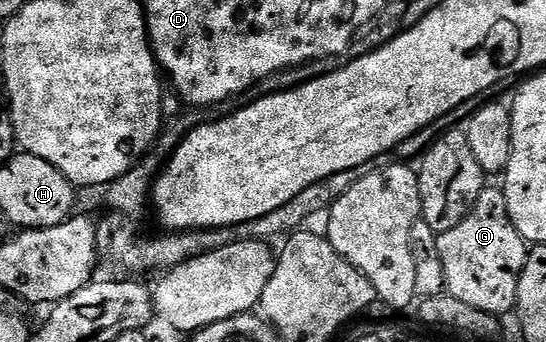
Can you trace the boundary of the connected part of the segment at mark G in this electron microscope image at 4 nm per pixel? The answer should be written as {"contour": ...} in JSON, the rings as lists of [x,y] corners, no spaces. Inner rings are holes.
{"contour":[[[485,186],[468,216],[458,221],[454,229],[439,232],[436,240],[438,257],[442,257],[442,269],[446,273],[447,294],[497,317],[515,308],[520,270],[526,265],[530,247],[518,229],[514,229],[506,209],[506,197],[499,186]]]}

